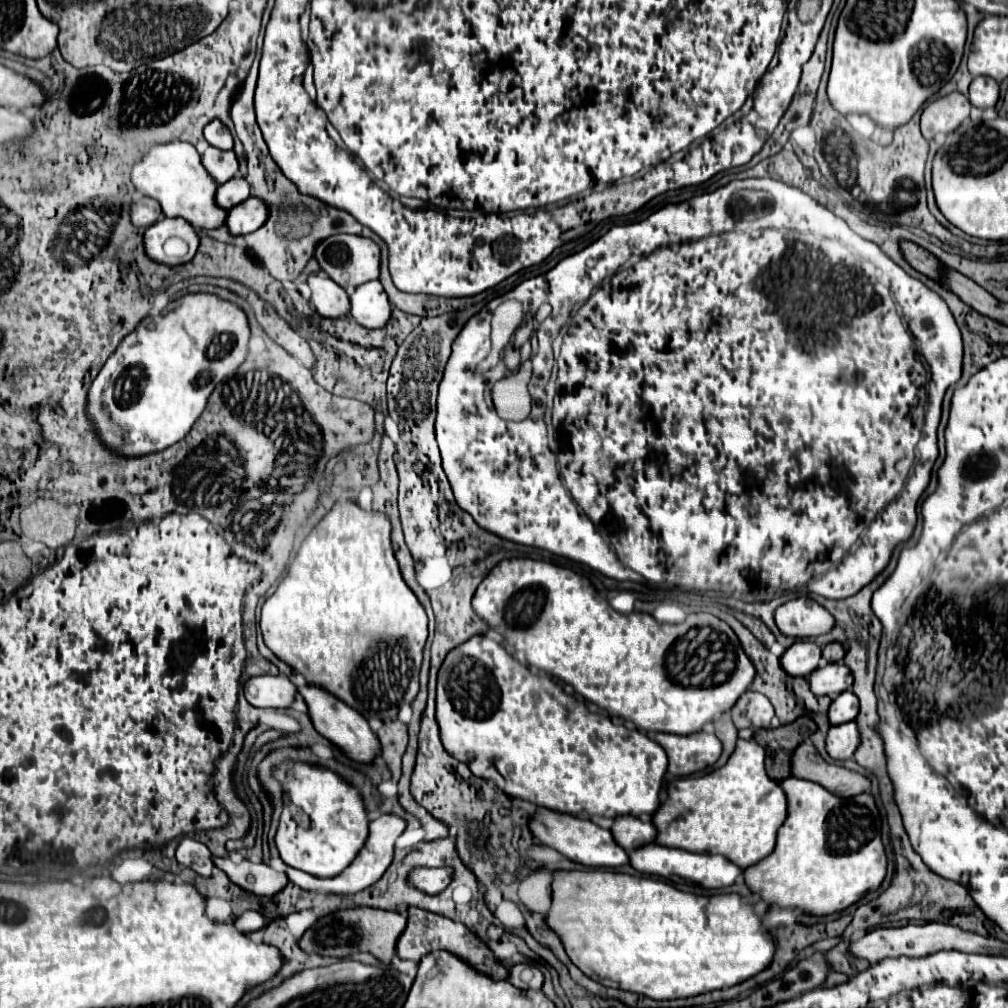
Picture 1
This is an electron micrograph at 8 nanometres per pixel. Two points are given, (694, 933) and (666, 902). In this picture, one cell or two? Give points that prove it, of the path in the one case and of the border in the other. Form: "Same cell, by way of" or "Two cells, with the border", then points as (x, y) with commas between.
Same cell, by way of (695, 932), (684, 912)

